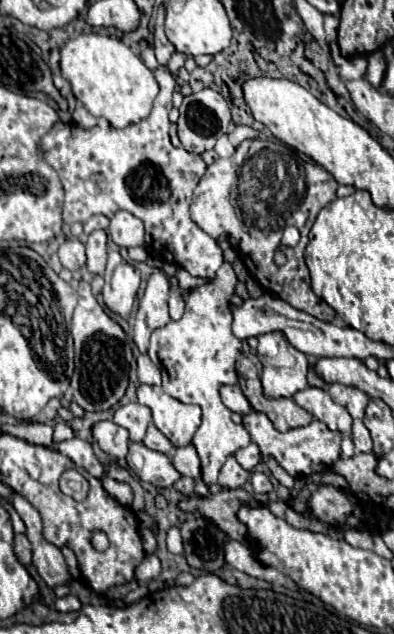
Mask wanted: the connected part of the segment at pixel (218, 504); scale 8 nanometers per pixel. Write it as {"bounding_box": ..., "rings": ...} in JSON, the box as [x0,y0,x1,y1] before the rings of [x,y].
{"bounding_box":[178,490,258,542],"rings":[[[222,490],[218,494],[210,496],[190,496],[178,502],[178,508],[182,512],[200,512],[202,518],[214,522],[228,538],[244,542],[246,530],[240,526],[236,518],[236,510],[242,504],[252,504],[256,506],[258,502],[246,492],[246,490]]]}

